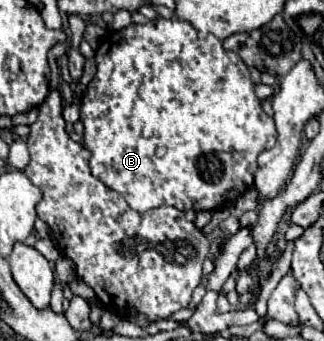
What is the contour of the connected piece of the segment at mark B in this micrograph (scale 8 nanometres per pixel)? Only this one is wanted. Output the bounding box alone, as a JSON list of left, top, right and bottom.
[81,17,277,211]

